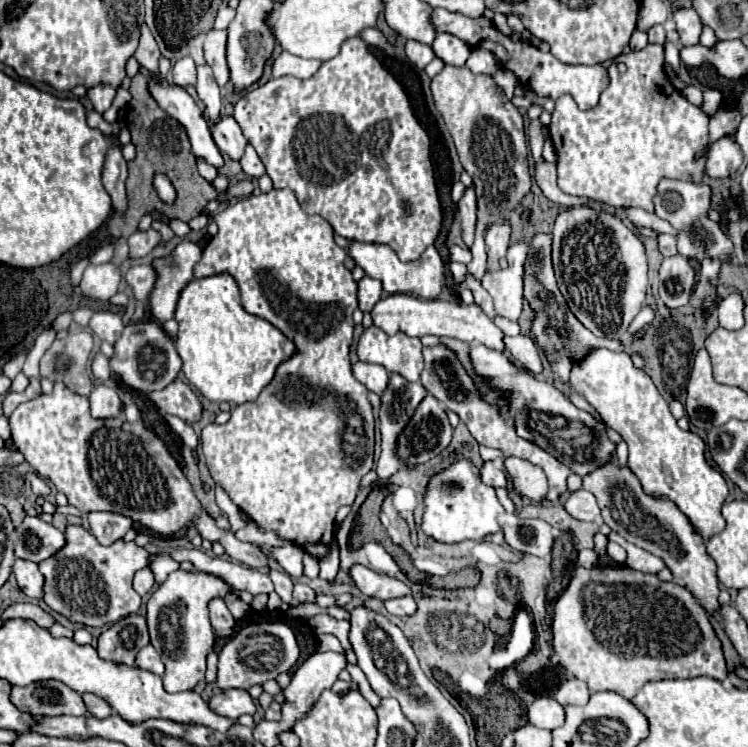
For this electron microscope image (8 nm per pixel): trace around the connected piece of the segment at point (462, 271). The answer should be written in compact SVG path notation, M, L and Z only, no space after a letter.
M452 262L452 264L449 264L449 270L451 271L452 276L454 276L454 282L458 290L459 285L462 284L462 282L464 282L464 278L466 278L466 274L468 274L467 267L464 264Z

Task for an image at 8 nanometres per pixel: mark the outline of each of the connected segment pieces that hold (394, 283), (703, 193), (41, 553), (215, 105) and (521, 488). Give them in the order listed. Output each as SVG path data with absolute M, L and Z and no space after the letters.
M350 242L348 246L348 256L354 260L356 266L360 266L366 276L370 278L376 278L382 282L382 288L388 292L388 294L414 294L418 298L426 298L426 300L432 300L432 298L438 298L440 294L440 288L444 284L444 262L438 254L438 250L434 246L426 248L424 254L414 260L414 262L402 262L396 252L386 246L386 244L364 244L364 242Z
M660 180L654 196L654 214L662 220L668 220L678 232L678 252L686 258L702 260L706 256L728 260L732 252L732 240L722 230L718 222L712 222L706 218L706 212L710 208L710 188L706 184L694 184L686 180Z
M26 516L16 532L16 556L30 562L50 558L54 552L58 552L58 548L62 548L62 544L66 544L64 532L38 516Z
M198 66L198 82L196 82L196 92L198 98L204 102L206 110L206 118L210 124L216 124L220 120L220 108L222 108L222 100L220 100L220 90L218 84L214 80L214 74L210 72L208 66Z
M514 456L506 458L504 466L514 482L514 488L524 498L532 502L540 502L544 498L542 492L548 492L548 480L540 466L530 464L528 460L522 460L522 458L514 458Z

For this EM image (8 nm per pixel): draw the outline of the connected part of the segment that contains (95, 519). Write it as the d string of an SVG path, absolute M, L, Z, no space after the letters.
M90 512L88 522L90 532L102 546L114 544L132 528L132 520L116 512Z

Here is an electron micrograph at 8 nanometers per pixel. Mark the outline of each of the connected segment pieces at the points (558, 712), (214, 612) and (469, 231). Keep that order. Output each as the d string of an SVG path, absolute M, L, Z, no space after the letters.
M551 695L540 696L538 700L534 700L530 704L528 720L530 720L530 724L534 724L538 728L554 730L554 728L562 726L566 720L564 706L558 704Z
M214 598L210 600L208 604L208 610L210 610L210 622L212 622L212 628L218 636L230 636L234 632L234 626L236 626L236 620L234 616L230 614L228 606L224 604L222 598Z
M466 188L462 200L460 200L460 218L462 218L462 238L468 248L474 244L474 232L476 232L476 218L478 218L478 206L476 206L476 194L472 188Z

